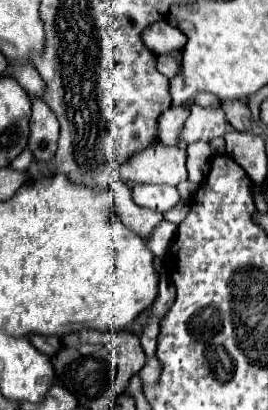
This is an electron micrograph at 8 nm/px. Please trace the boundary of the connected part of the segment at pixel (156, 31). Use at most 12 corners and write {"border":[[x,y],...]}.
{"border":[[155,21],[141,39],[157,55],[179,53],[185,35],[169,21]]}

